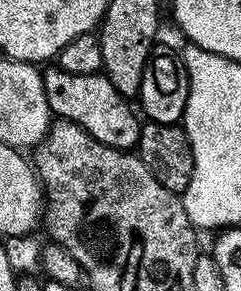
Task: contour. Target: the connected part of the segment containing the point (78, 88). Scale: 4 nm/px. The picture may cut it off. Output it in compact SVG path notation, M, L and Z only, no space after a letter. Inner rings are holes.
M58 67L47 68L42 70L45 98L52 114L58 120L77 123L86 133L93 135L97 143L105 143L105 147L131 151L138 146L140 114L136 112L128 98L122 97L115 90L106 75L103 73L73 75L72 72L61 71Z

